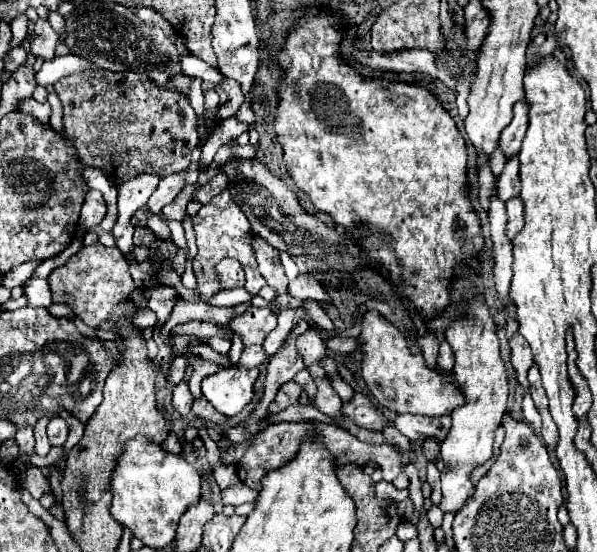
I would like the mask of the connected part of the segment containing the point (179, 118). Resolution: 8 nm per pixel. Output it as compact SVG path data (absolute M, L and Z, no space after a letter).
M98 71L98 75L70 75L54 83L54 89L64 105L64 129L66 137L72 139L84 165L102 169L108 179L118 185L122 179L130 179L138 173L170 175L182 171L190 165L190 149L200 143L196 133L196 115L182 93L180 99L170 99L170 95L180 93L176 89L160 87L148 75L136 71Z

